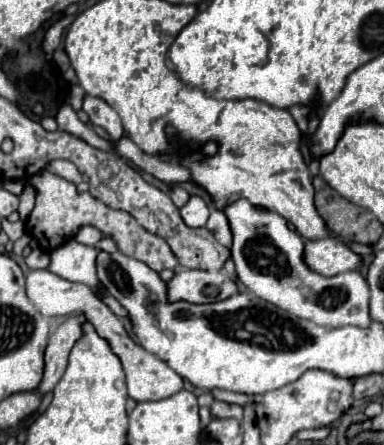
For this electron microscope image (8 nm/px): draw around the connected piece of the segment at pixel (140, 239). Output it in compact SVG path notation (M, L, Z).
M42 170L36 176L32 176L30 182L32 182L32 186L36 188L38 194L36 194L36 206L30 212L30 216L26 218L24 226L26 226L26 234L30 234L40 244L40 248L44 252L50 252L50 250L58 248L60 244L64 244L66 240L74 238L76 232L82 226L94 226L104 236L112 236L116 246L118 246L118 250L124 256L136 258L136 260L148 264L156 272L162 272L166 268L176 268L178 266L178 260L176 260L174 252L170 250L170 246L166 244L166 240L156 236L156 234L146 232L144 228L140 228L140 224L128 212L108 208L104 202L96 200L90 192L78 194L76 186L72 182L52 174L48 170Z

